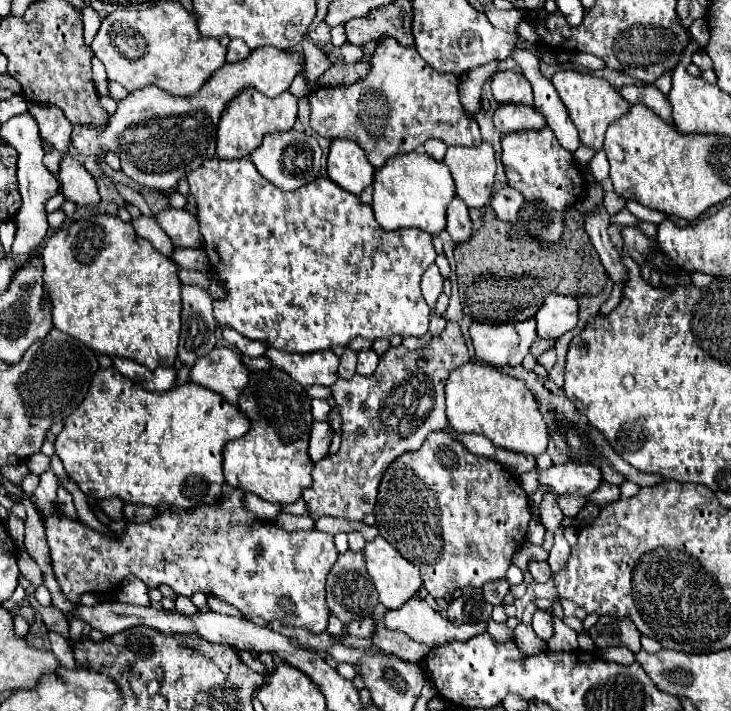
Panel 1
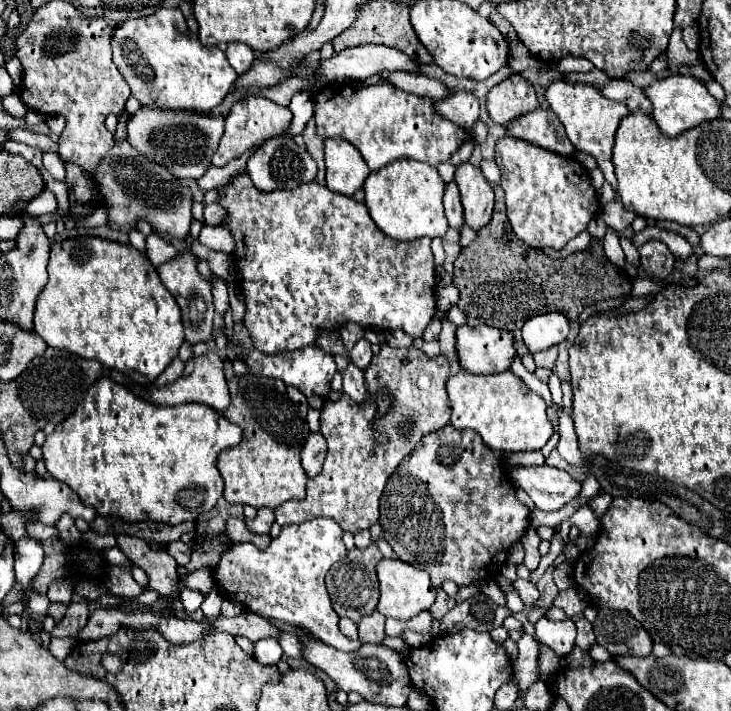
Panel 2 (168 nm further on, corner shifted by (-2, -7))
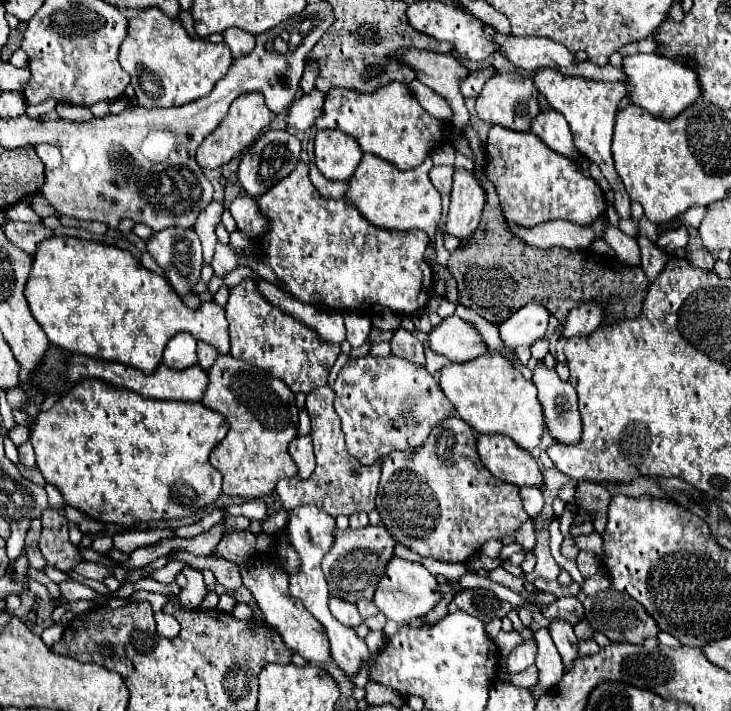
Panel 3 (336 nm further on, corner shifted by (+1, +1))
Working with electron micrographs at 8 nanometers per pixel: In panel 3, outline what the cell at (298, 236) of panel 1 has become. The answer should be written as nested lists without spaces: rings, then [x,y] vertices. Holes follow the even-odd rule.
[[[298,163],[288,177],[274,185],[264,197],[258,197],[258,205],[272,221],[270,231],[258,241],[262,249],[262,261],[274,269],[278,279],[284,281],[284,289],[298,301],[324,305],[336,311],[354,309],[364,315],[376,315],[384,309],[412,315],[424,309],[428,303],[432,295],[432,269],[424,259],[424,251],[430,241],[424,231],[386,231],[374,227],[358,215],[356,207],[346,205],[344,199],[322,197],[308,179],[306,163]]]

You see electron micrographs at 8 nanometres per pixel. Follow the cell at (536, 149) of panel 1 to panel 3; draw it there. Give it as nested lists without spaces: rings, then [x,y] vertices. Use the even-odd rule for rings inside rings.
[[[492,125],[486,141],[484,173],[496,187],[504,215],[524,227],[552,219],[566,219],[590,227],[606,211],[604,193],[596,181],[586,179],[574,161],[548,149],[532,131],[520,133]]]

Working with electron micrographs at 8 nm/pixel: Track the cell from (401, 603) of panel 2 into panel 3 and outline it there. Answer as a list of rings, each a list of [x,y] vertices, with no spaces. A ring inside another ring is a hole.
[[[394,557],[388,563],[386,575],[382,577],[382,581],[374,593],[374,603],[380,609],[380,613],[386,619],[392,619],[398,623],[408,623],[412,619],[424,617],[430,609],[434,609],[434,605],[440,599],[442,599],[442,593],[440,593],[436,577],[424,565],[414,563],[414,561],[406,561],[400,557]]]

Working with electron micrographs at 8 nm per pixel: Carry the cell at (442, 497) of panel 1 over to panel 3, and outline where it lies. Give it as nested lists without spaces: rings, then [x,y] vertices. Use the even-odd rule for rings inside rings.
[[[448,417],[448,421],[440,423],[420,449],[414,449],[412,453],[392,453],[382,461],[376,509],[382,515],[382,523],[398,543],[410,547],[422,557],[448,563],[466,561],[476,555],[488,539],[514,535],[514,531],[530,519],[522,507],[518,487],[492,477],[492,473],[480,465],[474,431],[460,417]]]

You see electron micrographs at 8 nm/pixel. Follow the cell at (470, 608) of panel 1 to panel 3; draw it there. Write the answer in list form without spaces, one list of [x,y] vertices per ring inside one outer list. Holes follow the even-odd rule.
[[[464,589],[454,595],[454,599],[448,605],[448,611],[466,611],[472,617],[480,619],[482,623],[490,623],[492,619],[502,619],[508,615],[512,605],[508,601],[502,601],[492,591],[486,589]]]

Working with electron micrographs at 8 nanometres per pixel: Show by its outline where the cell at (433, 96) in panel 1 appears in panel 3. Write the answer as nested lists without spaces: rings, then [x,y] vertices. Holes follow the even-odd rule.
[[[388,83],[376,93],[352,93],[350,89],[330,89],[324,99],[322,115],[316,119],[318,129],[340,129],[354,137],[364,153],[378,155],[400,171],[418,167],[424,157],[446,141],[446,123],[432,119],[402,83]]]

